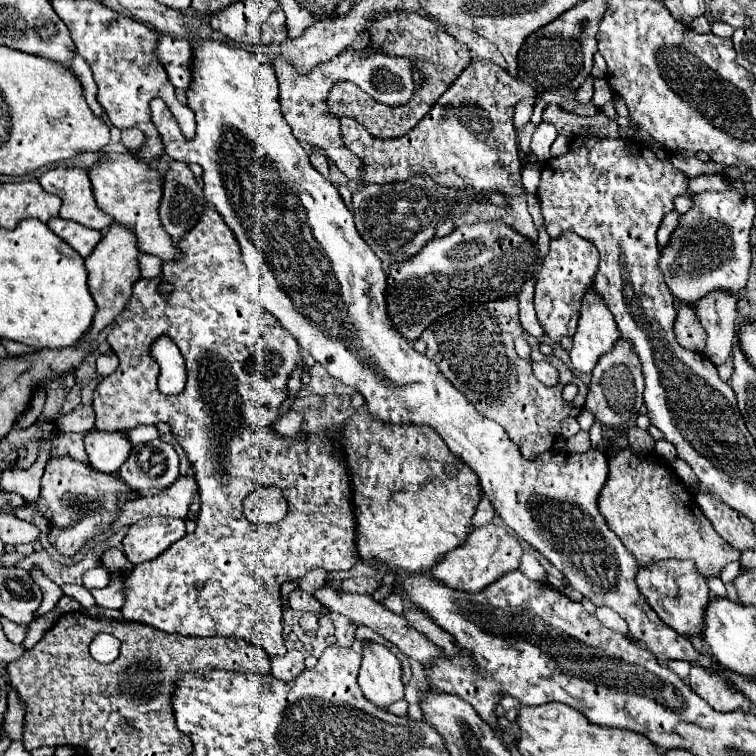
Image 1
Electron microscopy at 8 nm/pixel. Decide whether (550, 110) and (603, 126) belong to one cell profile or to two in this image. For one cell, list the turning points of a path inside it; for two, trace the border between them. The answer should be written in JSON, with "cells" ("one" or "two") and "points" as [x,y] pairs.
{"cells":"one","points":[[585,121]]}

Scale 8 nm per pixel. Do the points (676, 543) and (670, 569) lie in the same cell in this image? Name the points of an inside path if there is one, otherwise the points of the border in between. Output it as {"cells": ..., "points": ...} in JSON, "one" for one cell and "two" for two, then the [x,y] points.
{"cells":"two","points":[[641,567],[660,563],[667,559],[692,560],[698,572],[707,579]]}

